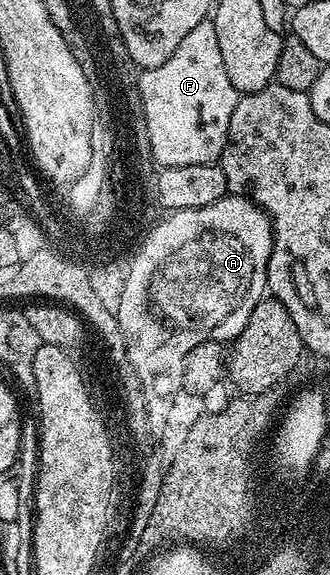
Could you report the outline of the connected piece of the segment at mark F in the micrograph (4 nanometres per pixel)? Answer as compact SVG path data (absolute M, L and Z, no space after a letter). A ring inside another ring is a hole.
M215 22L199 23L190 33L186 33L186 37L182 37L182 45L178 45L178 49L174 49L172 56L162 61L162 65L141 70L138 76L153 160L157 164L160 162L161 168L216 163L228 140L230 113L234 113L234 105L239 101L241 92L236 91L234 85L230 85L230 77L226 77Z

